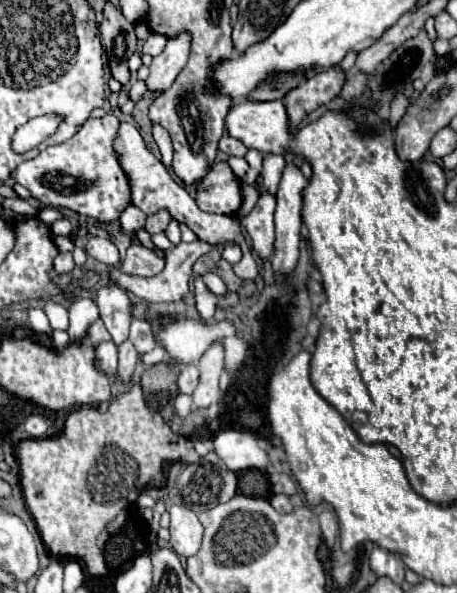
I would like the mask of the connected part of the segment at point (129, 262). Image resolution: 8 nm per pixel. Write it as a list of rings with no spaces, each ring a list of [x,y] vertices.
[[[132,244],[122,260],[122,272],[134,276],[156,276],[164,268],[164,260],[158,258],[152,250]]]

